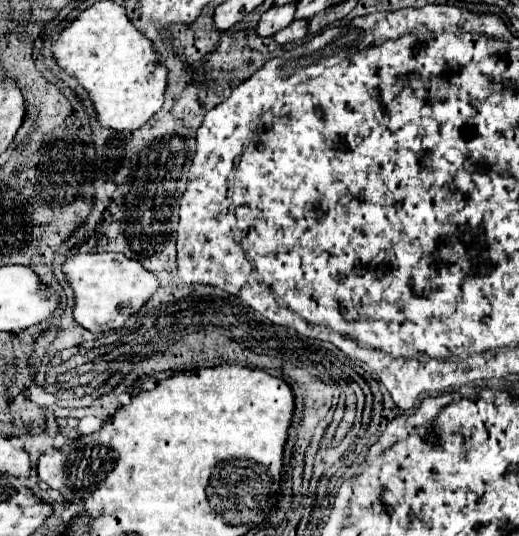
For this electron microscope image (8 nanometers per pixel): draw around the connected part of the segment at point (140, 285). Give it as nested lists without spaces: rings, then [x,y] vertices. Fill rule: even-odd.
[[[70,254],[62,264],[62,272],[74,292],[72,316],[76,324],[90,332],[124,326],[126,318],[136,314],[158,288],[158,278],[152,272],[122,254]]]

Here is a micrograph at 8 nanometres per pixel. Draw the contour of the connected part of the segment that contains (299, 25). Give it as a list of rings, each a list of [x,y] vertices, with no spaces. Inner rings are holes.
[[[292,22],[288,28],[284,28],[282,32],[278,32],[276,36],[274,36],[274,40],[276,40],[276,44],[290,44],[290,42],[298,42],[298,40],[302,40],[304,36],[306,36],[306,26],[308,26],[308,22]]]

